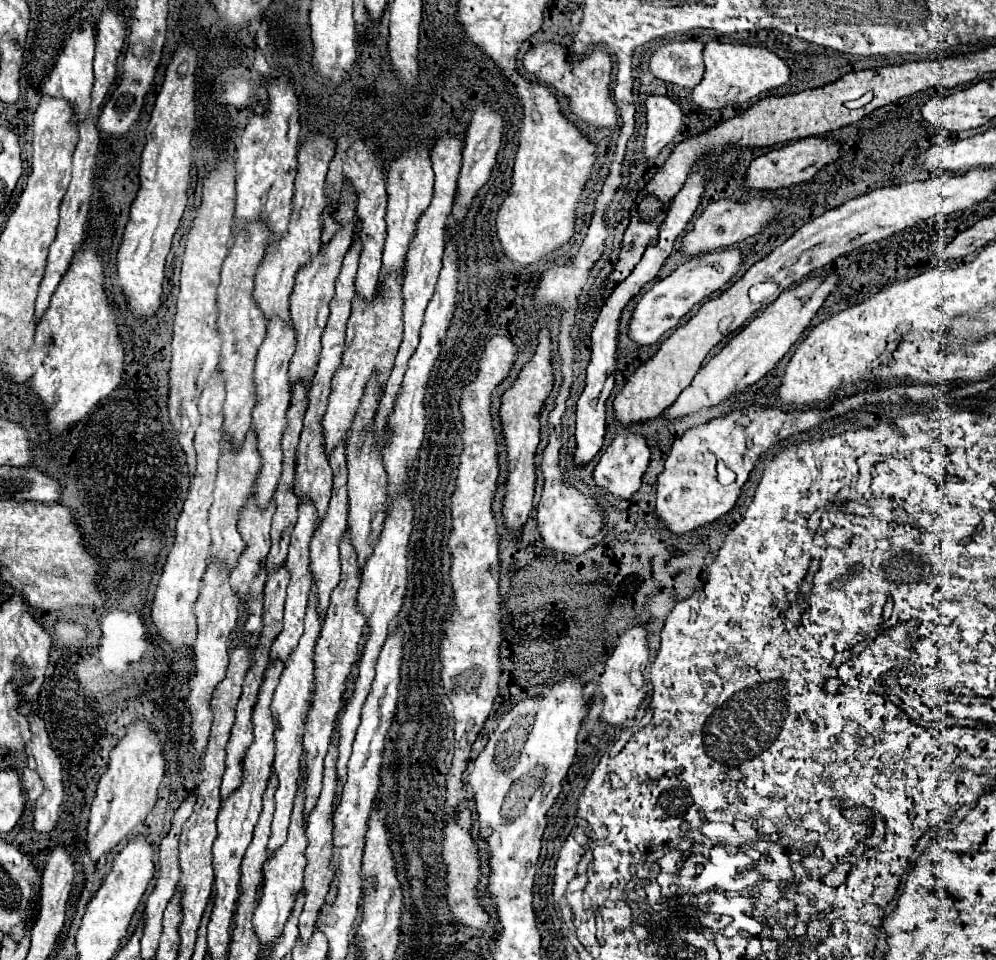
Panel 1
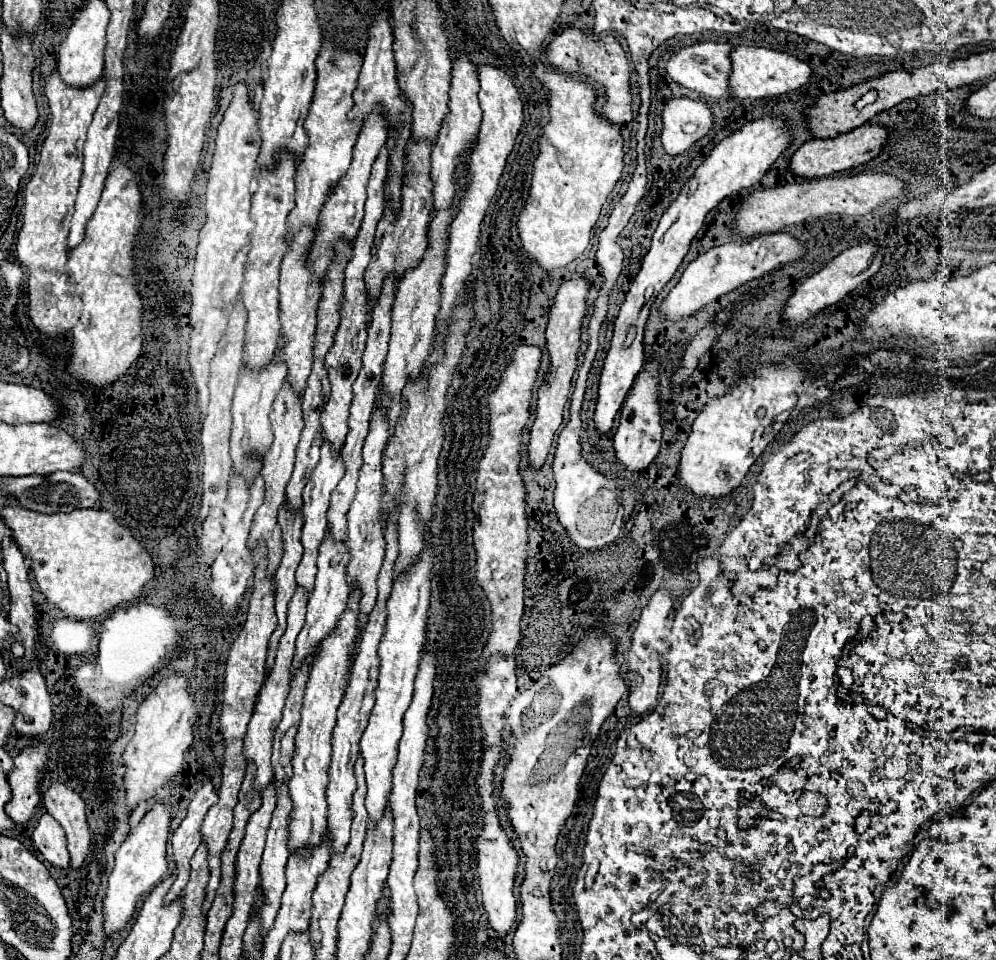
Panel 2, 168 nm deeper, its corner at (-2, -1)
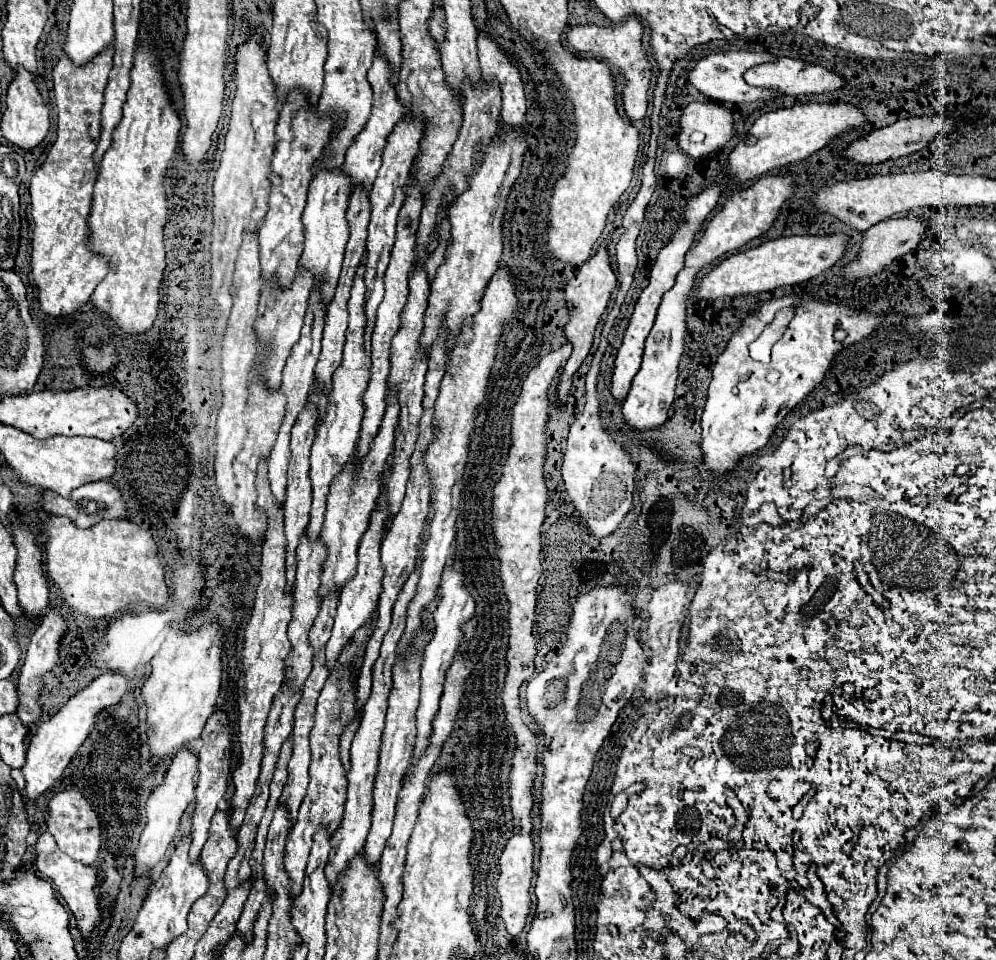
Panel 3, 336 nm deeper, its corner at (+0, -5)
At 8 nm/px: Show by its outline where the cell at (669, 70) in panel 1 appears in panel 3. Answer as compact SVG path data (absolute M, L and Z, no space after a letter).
M726 51L726 53L712 53L706 55L702 59L696 61L694 69L688 71L688 81L706 97L714 99L714 101L724 101L724 103L746 103L746 101L758 101L758 99L770 99L776 97L778 93L772 93L768 89L756 89L750 87L744 81L744 73L746 69L750 69L750 65L760 65L764 61L772 61L770 53L750 53L750 51Z

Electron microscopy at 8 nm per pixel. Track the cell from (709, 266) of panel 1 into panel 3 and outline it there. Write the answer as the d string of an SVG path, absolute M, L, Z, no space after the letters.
M792 235L764 241L758 247L738 251L726 259L722 259L708 275L700 279L696 285L696 299L722 299L722 297L738 297L738 295L756 295L764 291L774 291L782 285L796 285L808 281L828 267L832 267L844 253L846 247L844 235Z

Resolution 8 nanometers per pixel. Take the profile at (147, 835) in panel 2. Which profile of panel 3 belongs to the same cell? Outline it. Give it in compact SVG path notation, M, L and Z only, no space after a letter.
M184 747L180 751L180 755L176 753L176 757L172 759L172 763L170 763L170 767L168 767L168 771L164 775L162 785L150 795L150 799L146 803L148 821L146 821L144 831L140 833L138 847L136 847L136 853L134 853L134 877L136 879L146 877L166 857L166 851L168 851L168 847L170 847L170 843L174 839L174 833L178 831L180 817L184 815L186 807L194 799L196 777L198 777L198 757L190 749Z

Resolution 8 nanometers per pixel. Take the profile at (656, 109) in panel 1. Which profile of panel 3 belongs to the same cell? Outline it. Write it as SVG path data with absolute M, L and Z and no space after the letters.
M690 103L680 115L678 149L694 159L722 149L732 137L732 115L718 103Z

